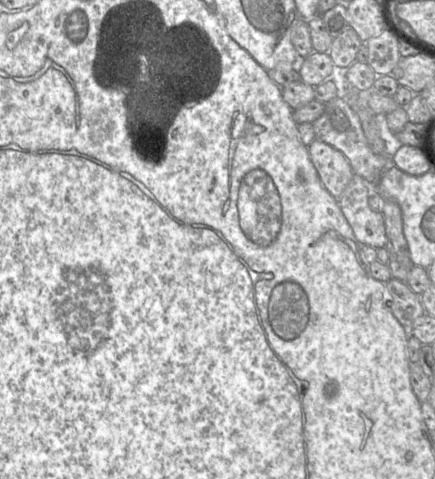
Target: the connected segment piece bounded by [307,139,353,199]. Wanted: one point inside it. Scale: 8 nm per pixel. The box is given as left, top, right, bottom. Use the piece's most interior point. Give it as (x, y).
(334, 170)

